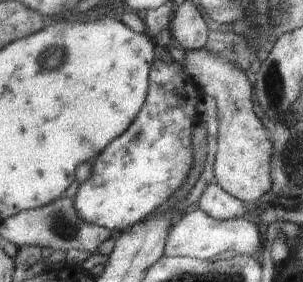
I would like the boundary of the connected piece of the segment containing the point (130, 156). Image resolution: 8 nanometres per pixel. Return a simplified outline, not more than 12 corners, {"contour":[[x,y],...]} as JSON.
{"contour":[[151,64],[129,132],[97,155],[73,202],[128,230],[187,182],[201,89]]}

